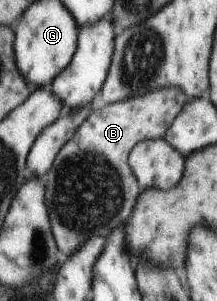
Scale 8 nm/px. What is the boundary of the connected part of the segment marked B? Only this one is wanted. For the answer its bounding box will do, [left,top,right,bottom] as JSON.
[46,87,188,257]

